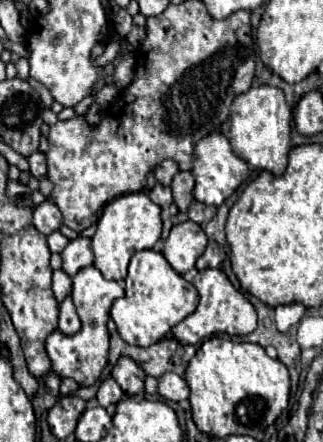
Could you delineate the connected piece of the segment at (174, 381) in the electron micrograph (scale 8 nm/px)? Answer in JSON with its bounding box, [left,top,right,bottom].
[159,372,189,402]

